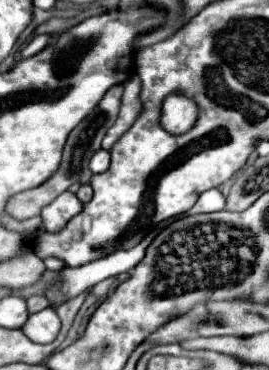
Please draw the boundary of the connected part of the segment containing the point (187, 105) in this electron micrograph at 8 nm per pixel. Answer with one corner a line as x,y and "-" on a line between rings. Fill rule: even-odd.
175,92
164,100
160,122
167,132
183,134
195,126
197,116
199,116
199,106
195,104
195,100

